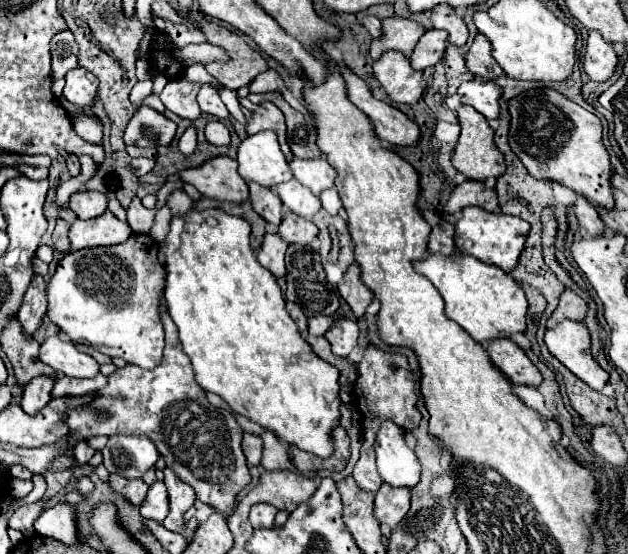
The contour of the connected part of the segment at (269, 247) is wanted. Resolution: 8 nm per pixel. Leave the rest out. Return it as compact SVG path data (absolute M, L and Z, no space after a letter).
M265 234L263 244L257 252L259 264L271 270L275 276L283 276L285 274L285 250L287 250L287 242L279 234Z

